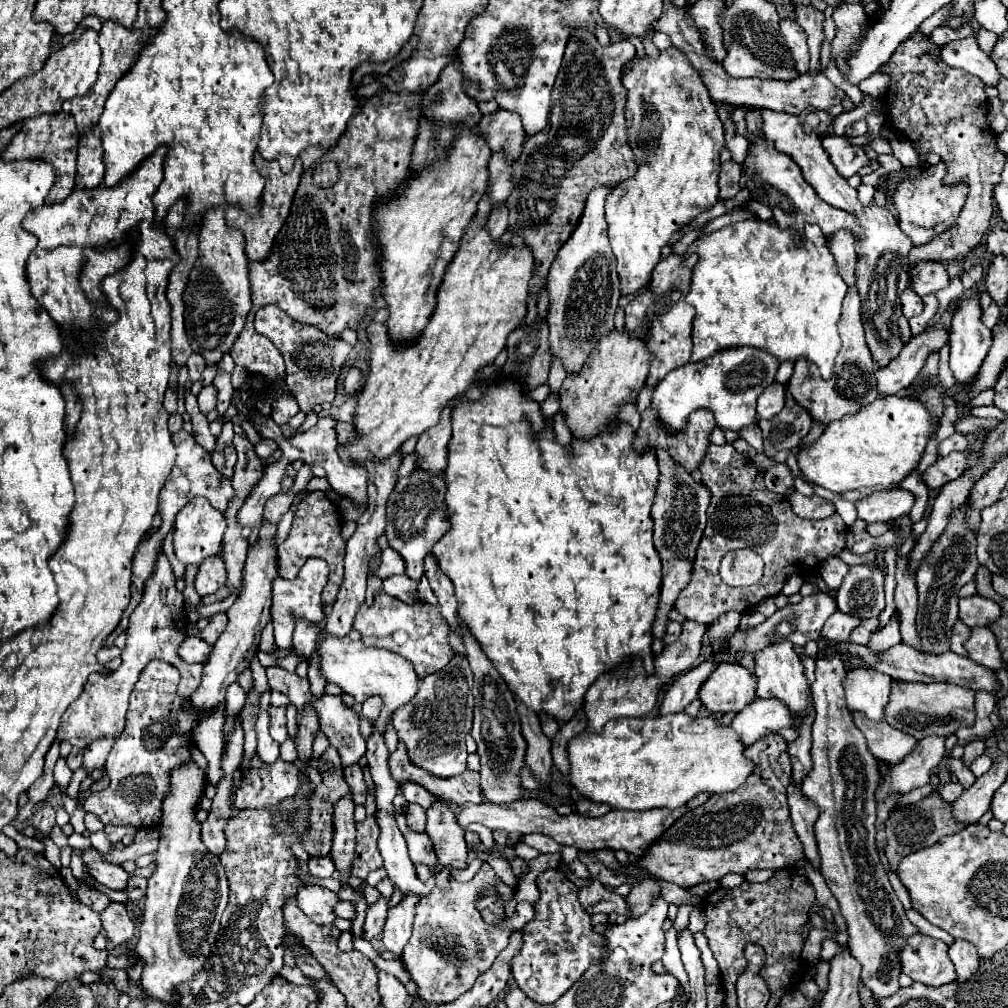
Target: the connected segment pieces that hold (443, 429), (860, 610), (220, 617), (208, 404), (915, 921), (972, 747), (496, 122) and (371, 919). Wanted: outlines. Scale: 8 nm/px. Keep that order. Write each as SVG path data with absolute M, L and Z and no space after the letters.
M452 403L440 413L440 423L432 431L420 435L416 443L416 469L422 469L430 475L440 475L440 471L444 471L448 453L446 447L452 435L450 413L452 413Z
M866 565L850 567L842 587L838 589L836 603L842 613L850 613L860 619L880 615L880 611L886 607L882 573Z
M216 613L216 615L210 619L210 623L206 625L206 629L204 629L204 631L198 631L198 637L204 639L208 645L212 645L212 643L220 637L220 633L224 631L226 623L228 623L226 613Z
M206 385L200 395L198 395L198 409L206 415L216 407L216 397L218 397L218 389L214 385Z
M908 909L906 911L906 915L908 915L908 919L910 919L910 923L920 931L920 933L930 933L930 935L934 935L934 937L938 937L940 941L944 941L944 943L952 943L952 935L950 933L946 933L944 929L940 929L940 927L936 927L936 925L932 925L930 921L926 921L918 911L914 911L914 909Z
M984 739L968 741L968 743L964 745L964 757L962 757L964 765L970 765L970 763L972 763L972 759L974 759L974 757L978 757L978 755L982 755L982 753L984 753Z
M498 109L496 113L486 115L478 125L492 149L504 149L510 159L522 151L526 133L524 133L520 115Z
M380 897L380 905L370 905L368 907L368 915L366 915L366 923L364 923L364 939L372 941L374 937L380 935L382 927L384 927L384 919L386 919L386 907L388 907L386 897Z

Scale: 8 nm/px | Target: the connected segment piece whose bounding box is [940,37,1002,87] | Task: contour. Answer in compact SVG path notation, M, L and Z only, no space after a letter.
M966 37L960 41L950 41L942 47L940 55L948 65L964 69L970 75L976 75L988 87L996 87L1000 81L1000 71L992 63L992 59L978 47L976 37Z

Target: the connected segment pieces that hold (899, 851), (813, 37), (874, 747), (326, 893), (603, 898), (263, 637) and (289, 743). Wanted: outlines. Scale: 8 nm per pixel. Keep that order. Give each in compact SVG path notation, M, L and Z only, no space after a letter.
M936 791L924 797L922 801L914 805L904 805L904 807L894 807L890 811L890 817L886 821L886 857L890 861L890 867L896 869L900 859L922 849L934 845L940 837L958 833L966 827L966 823L958 823L952 815L952 803L946 803Z
M798 5L794 7L796 13L796 23L804 29L808 37L808 47L810 47L810 73L816 73L820 69L820 45L824 41L824 13L816 11L812 5Z
M856 713L854 725L864 733L870 753L876 759L882 759L882 761L888 761L894 765L900 763L912 751L912 745L916 745L916 739L912 739L910 735L904 735L902 731L890 727L884 721L874 723L874 721L866 719L864 715Z
M302 887L296 895L298 907L318 925L330 925L334 921L334 905L338 903L338 895L324 887Z
M592 881L590 887L580 889L580 899L584 903L584 909L594 915L594 913L618 913L628 917L630 909L626 903L626 897L610 893L604 889L604 885L600 881Z
M270 620L266 624L266 627L264 627L264 629L262 630L262 633L260 634L259 650L265 653L273 652L278 656L278 658L283 658L285 657L286 653L280 653L280 651L276 651L274 649L275 640L273 629L274 629L273 624L272 621Z
M286 739L286 741L280 745L280 759L294 763L294 761L298 761L296 757L298 757L298 753L296 753L296 743L294 743L292 739Z

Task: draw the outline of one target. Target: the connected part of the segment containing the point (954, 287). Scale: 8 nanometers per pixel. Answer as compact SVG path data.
M959 276L950 277L950 284L947 288L940 290L936 293L936 297L939 301L939 310L936 315L934 315L934 319L930 319L928 321L928 327L932 327L932 325L936 325L938 321L940 321L940 317L946 311L950 302L957 297L961 296L964 288L962 285L962 281Z

